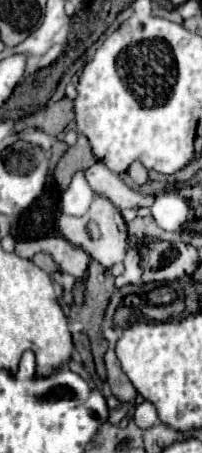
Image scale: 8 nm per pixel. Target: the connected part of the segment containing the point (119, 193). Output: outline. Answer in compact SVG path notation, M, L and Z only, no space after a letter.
M95 163L85 171L85 179L93 193L107 197L115 207L125 209L125 207L151 207L153 197L141 195L127 187L119 175L111 173L103 163Z

